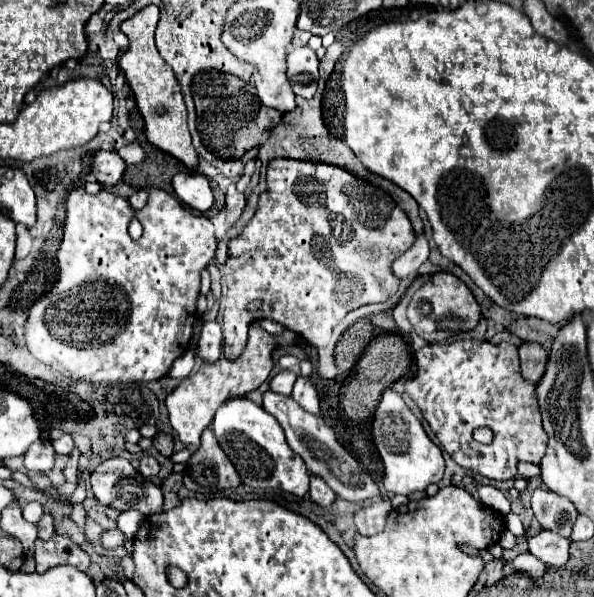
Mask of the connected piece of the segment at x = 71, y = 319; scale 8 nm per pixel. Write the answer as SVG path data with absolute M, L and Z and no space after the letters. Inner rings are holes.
M83 187L71 191L67 197L67 219L65 219L65 227L63 227L63 239L59 243L59 249L55 251L55 281L37 301L33 301L29 305L29 315L27 315L27 323L25 323L25 337L29 343L31 355L35 359L39 359L41 363L49 365L51 369L59 371L61 375L67 375L71 379L83 379L89 383L159 381L161 377L165 377L169 373L173 361L187 351L187 345L191 339L191 329L193 329L198 317L196 300L200 293L201 269L207 267L215 249L217 249L217 241L213 235L211 221L205 215L193 215L189 209L183 209L181 203L163 189L151 189L147 205L139 211L135 211L127 199L113 195L107 189L101 189L97 195L87 193ZM133 217L137 217L139 223L143 225L143 237L139 241L133 241L127 233L127 227L129 227Z

